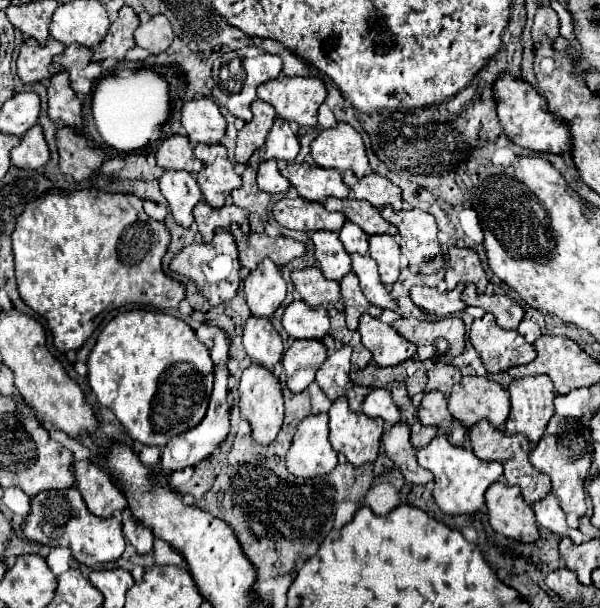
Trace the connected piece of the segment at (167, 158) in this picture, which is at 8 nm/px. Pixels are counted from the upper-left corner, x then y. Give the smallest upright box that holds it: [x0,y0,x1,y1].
[156,136,204,172]

